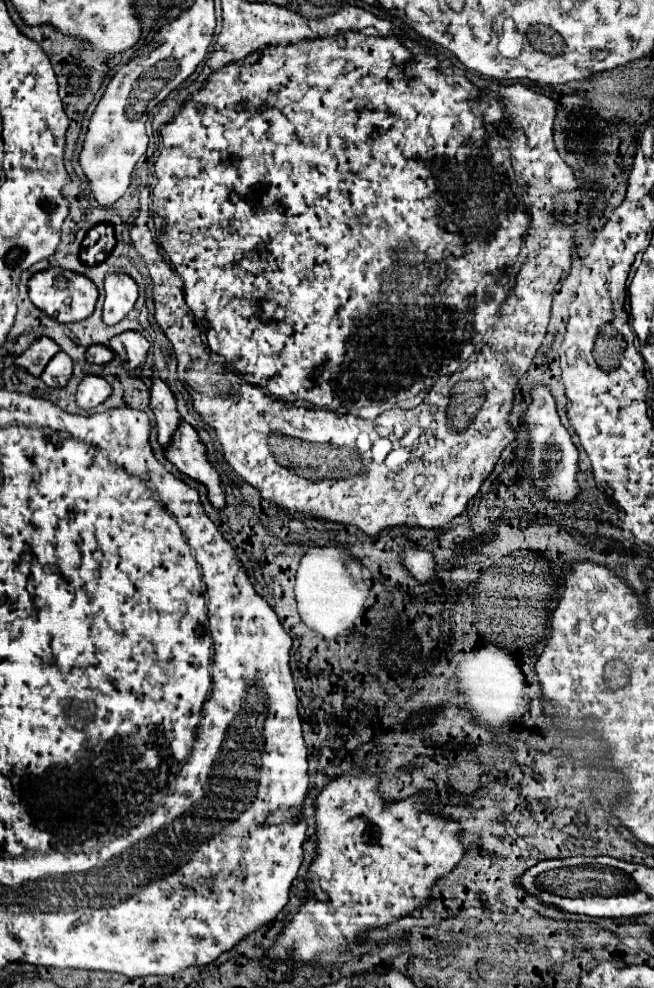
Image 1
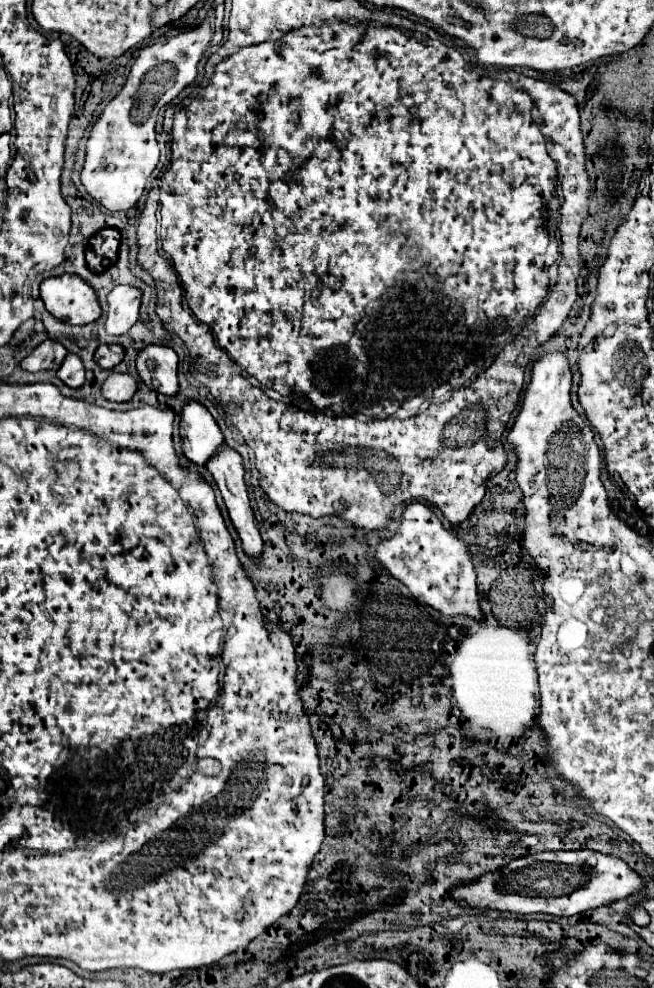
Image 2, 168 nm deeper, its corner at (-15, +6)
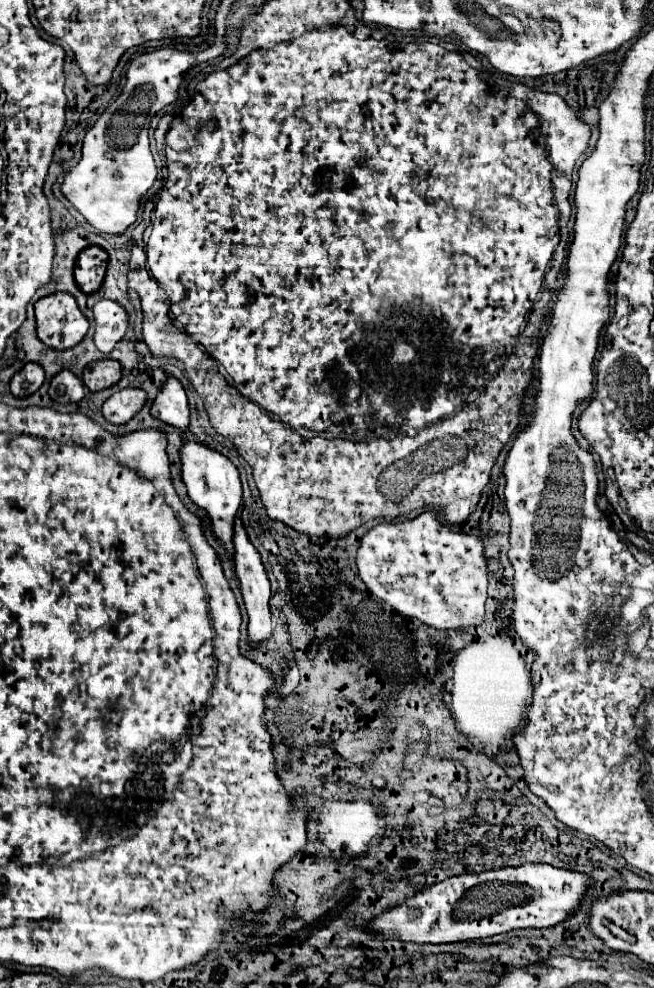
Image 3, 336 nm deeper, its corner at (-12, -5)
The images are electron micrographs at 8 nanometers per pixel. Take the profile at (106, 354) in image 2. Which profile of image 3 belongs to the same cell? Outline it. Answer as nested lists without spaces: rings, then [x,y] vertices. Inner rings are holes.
[[[100,359],[100,361],[88,363],[88,367],[84,369],[84,383],[90,391],[100,391],[118,383],[120,375],[122,375],[122,369],[118,361]]]

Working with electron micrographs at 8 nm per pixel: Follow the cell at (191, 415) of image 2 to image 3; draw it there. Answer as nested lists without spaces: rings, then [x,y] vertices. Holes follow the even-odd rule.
[[[192,435],[184,439],[184,445],[180,449],[180,461],[182,461],[182,481],[188,489],[190,499],[210,515],[216,537],[222,539],[224,547],[232,555],[234,553],[232,527],[234,527],[236,511],[242,503],[242,485],[240,485],[240,477],[238,477],[238,469],[234,467],[234,463],[228,457],[224,457],[222,453],[196,441]]]

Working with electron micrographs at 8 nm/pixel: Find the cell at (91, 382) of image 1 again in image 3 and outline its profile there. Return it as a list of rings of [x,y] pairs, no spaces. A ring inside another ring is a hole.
[[[120,389],[106,399],[102,413],[110,423],[122,425],[130,421],[142,409],[144,403],[146,403],[146,393],[142,389]]]

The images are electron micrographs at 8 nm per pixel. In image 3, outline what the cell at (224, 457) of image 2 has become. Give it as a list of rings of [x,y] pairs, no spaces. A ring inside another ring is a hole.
[[[240,511],[236,515],[236,521],[234,521],[234,537],[232,537],[232,543],[234,543],[234,565],[236,565],[236,577],[238,577],[238,583],[240,583],[240,589],[242,589],[242,595],[244,595],[244,603],[246,603],[246,611],[248,611],[248,637],[250,637],[250,643],[256,647],[258,643],[266,641],[270,635],[272,635],[272,615],[270,615],[270,607],[268,607],[268,599],[270,599],[270,581],[268,581],[268,575],[266,575],[266,569],[262,565],[262,559],[256,551],[256,547],[250,543],[248,535],[246,535],[246,529],[242,525],[242,519],[240,519]]]

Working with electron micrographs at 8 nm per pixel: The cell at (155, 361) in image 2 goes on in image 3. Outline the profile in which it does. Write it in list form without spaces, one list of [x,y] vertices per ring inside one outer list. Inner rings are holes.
[[[172,375],[166,377],[164,385],[160,387],[160,391],[152,403],[150,413],[156,419],[166,421],[168,425],[174,425],[182,433],[188,431],[188,415],[190,415],[188,399],[176,377],[172,377]]]

